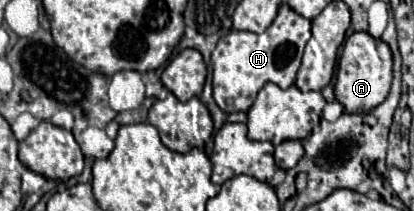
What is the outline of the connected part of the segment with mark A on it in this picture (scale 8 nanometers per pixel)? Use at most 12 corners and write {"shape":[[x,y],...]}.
{"shape":[[370,33],[342,49],[334,93],[368,113],[392,83],[392,51]]}

